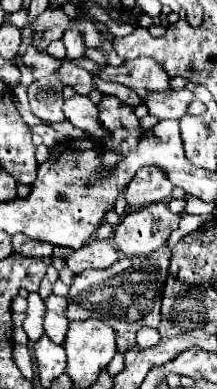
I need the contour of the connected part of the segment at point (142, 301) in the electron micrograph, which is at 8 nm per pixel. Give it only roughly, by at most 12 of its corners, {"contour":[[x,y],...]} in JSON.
{"contour":[[171,251],[73,277],[67,319],[99,317],[119,353],[159,327]]}

